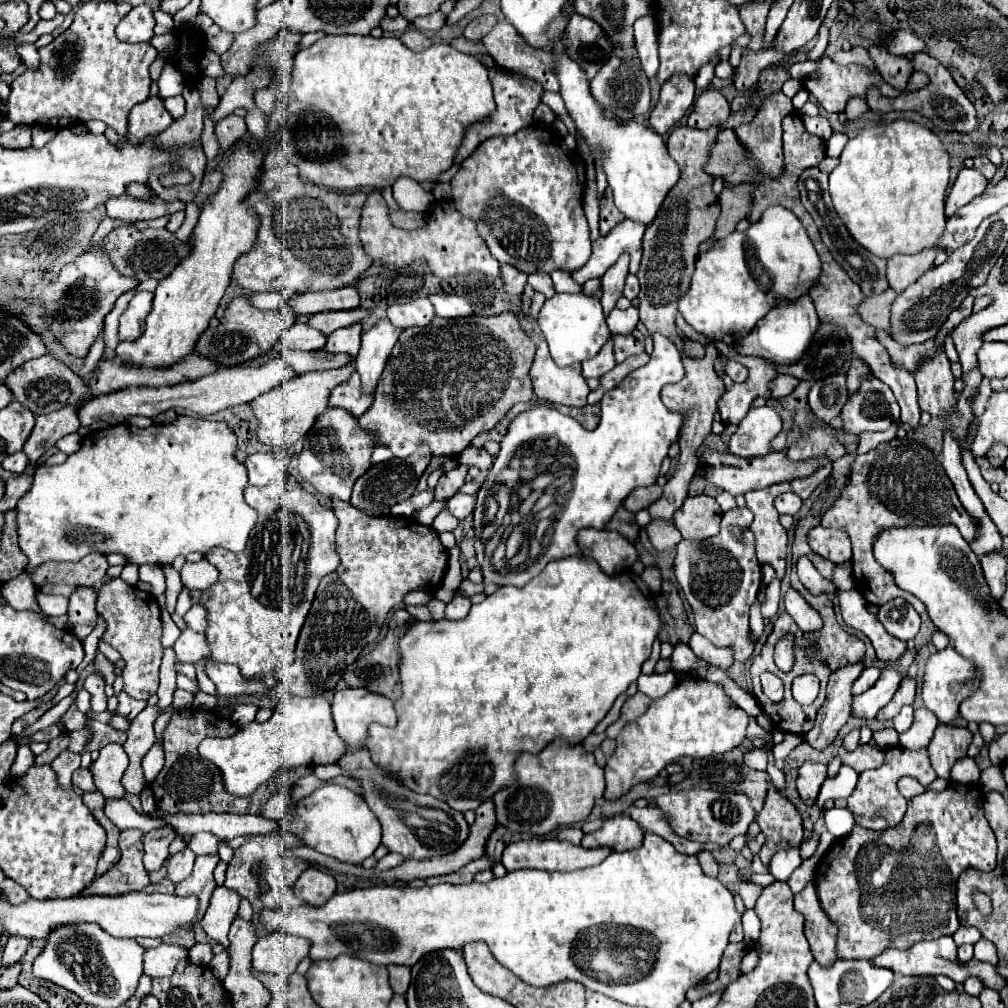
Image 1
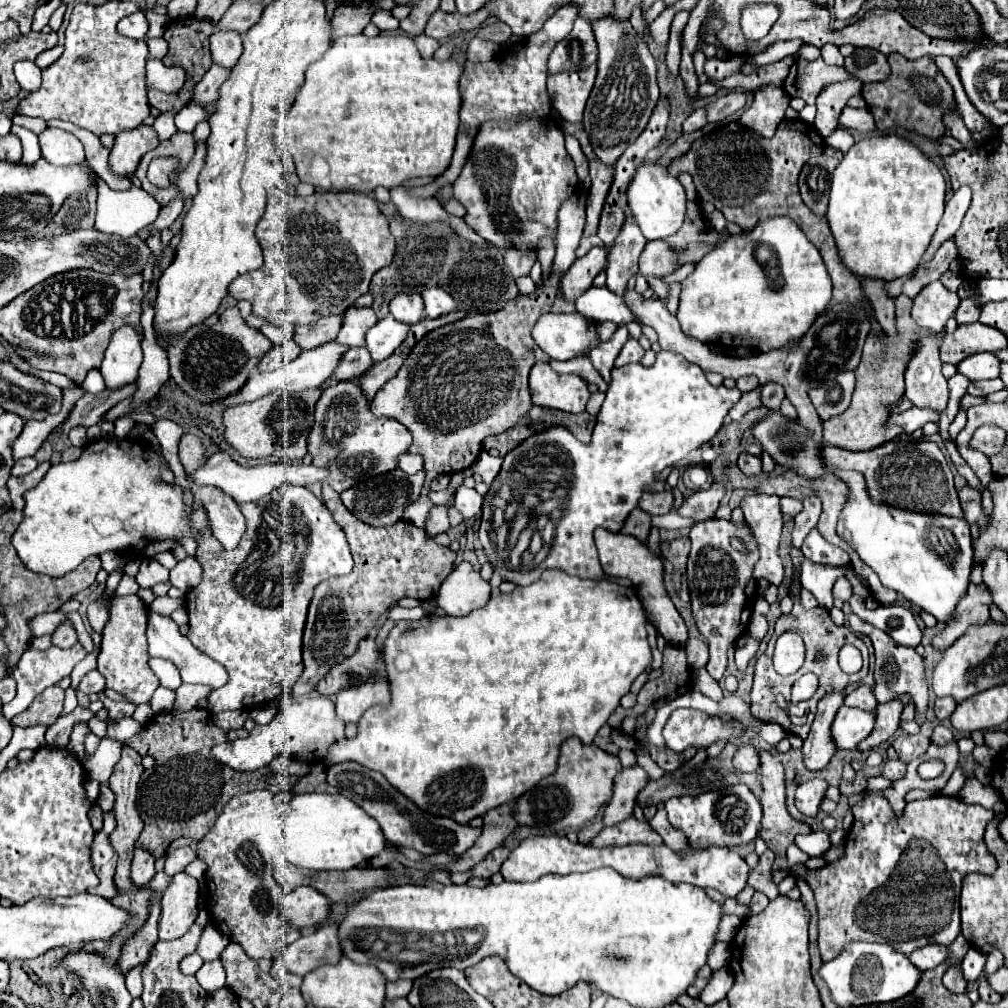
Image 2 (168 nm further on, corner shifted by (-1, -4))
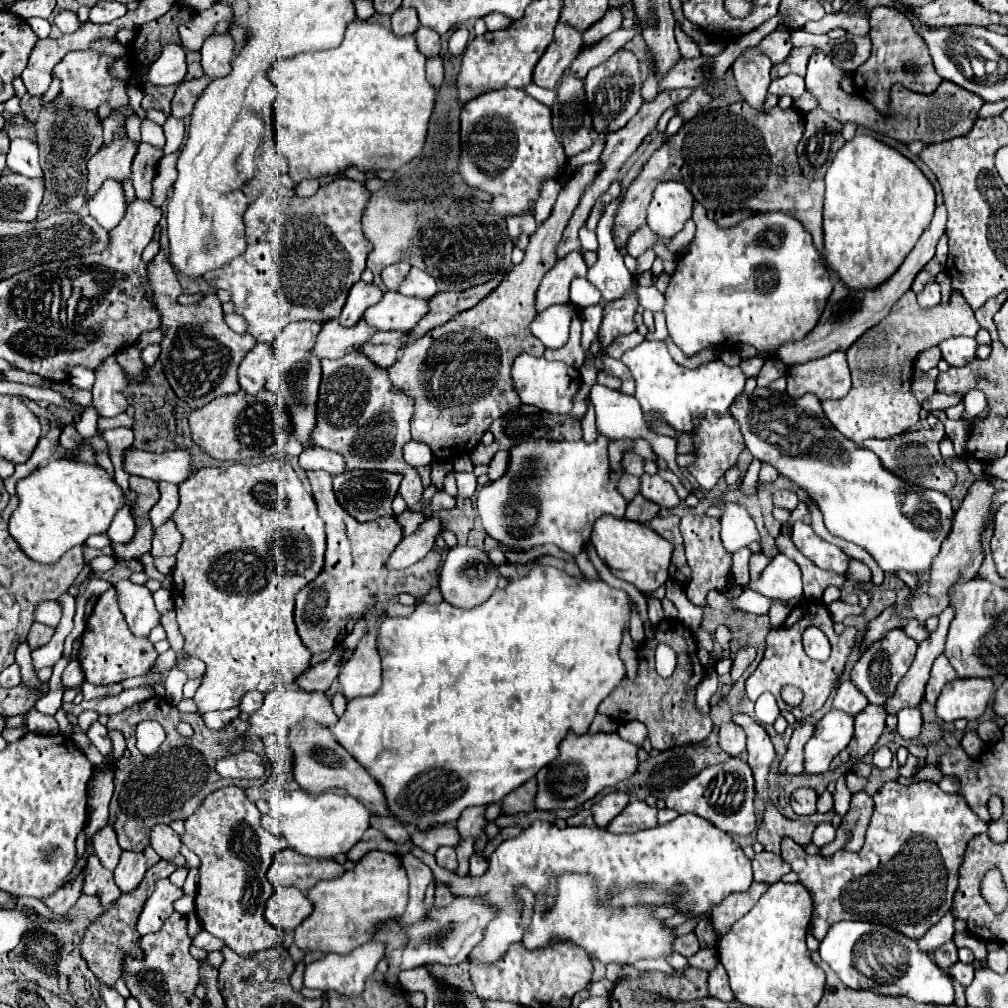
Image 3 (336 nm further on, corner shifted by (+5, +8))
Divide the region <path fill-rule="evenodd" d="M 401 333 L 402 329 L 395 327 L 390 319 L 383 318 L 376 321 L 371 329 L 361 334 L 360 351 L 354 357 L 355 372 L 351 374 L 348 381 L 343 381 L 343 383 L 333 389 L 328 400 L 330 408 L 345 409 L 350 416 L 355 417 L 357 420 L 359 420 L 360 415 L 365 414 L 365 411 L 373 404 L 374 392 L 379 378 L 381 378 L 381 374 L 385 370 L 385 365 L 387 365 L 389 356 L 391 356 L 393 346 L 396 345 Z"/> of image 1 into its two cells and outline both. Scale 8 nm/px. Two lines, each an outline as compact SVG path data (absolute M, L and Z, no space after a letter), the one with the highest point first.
M383 318L361 334L360 351L354 357L354 368L361 377L364 392L375 392L401 333L402 329L395 327L390 319Z
M353 372L348 381L343 381L331 392L328 400L330 408L342 408L359 420L374 401L374 392L364 392L359 373Z

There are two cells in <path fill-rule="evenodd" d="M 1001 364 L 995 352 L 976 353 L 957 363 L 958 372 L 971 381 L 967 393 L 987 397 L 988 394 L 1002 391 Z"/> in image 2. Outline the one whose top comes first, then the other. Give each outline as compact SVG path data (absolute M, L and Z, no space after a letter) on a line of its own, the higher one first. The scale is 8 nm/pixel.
M983 352L957 363L957 370L969 381L989 380L1001 377L1001 364L1003 363L996 357L995 352Z
M997 377L996 379L971 381L967 388L967 393L977 397L987 397L988 394L1002 391L1002 389L1004 389L1004 382L1002 381L1001 377Z

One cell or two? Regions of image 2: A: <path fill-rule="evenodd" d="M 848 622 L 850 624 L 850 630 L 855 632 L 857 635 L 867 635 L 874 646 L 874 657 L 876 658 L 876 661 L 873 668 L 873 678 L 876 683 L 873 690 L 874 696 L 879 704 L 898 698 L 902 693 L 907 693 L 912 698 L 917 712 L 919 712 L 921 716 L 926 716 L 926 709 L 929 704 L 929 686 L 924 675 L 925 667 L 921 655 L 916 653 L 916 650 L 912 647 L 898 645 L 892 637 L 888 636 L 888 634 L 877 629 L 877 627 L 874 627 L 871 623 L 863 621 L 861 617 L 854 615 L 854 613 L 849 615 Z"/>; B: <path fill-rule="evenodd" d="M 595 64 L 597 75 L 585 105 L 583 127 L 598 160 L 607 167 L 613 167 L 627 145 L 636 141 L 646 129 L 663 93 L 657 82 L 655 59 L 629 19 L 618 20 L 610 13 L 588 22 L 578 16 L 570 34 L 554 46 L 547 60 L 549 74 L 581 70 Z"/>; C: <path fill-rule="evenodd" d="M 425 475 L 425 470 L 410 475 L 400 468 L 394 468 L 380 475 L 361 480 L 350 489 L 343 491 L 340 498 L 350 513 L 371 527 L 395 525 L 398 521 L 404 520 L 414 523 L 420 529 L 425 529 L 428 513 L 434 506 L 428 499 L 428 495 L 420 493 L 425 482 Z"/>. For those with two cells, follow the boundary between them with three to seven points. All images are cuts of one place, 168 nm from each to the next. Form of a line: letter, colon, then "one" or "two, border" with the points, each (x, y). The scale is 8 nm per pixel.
A: one
B: two, border (591, 22), (590, 25), (598, 51), (597, 63)
C: two, border (420, 493), (417, 499), (402, 512), (402, 519)

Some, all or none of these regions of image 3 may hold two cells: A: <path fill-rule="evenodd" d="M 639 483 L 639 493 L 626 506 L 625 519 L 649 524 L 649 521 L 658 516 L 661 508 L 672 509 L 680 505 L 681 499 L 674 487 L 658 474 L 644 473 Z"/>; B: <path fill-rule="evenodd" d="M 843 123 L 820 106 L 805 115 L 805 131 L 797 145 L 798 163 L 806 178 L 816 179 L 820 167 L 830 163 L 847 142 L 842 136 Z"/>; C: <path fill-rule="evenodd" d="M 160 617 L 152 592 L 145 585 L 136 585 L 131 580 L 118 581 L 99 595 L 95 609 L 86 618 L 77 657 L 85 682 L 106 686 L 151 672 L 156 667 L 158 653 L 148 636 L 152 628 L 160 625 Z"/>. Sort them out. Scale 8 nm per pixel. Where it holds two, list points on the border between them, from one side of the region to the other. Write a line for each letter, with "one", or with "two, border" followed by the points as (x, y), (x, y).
A: two, border (639, 493), (650, 500), (661, 507)
B: one
C: two, border (112, 586), (117, 607), (123, 614), (127, 626), (137, 635), (147, 636)

